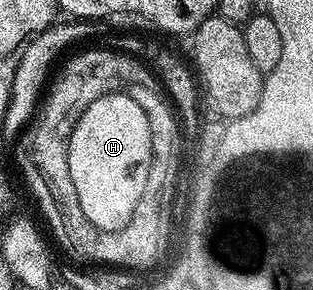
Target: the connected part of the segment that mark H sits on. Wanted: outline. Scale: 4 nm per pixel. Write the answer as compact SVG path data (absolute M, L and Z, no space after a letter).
M108 92L93 100L68 140L69 176L81 211L104 235L114 235L136 217L152 160L149 120L127 92Z

